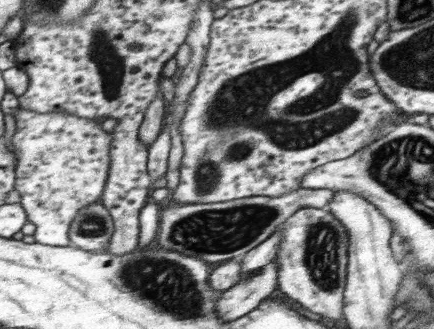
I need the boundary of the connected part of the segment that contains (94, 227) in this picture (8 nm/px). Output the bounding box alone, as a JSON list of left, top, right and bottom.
[70,201,115,251]

